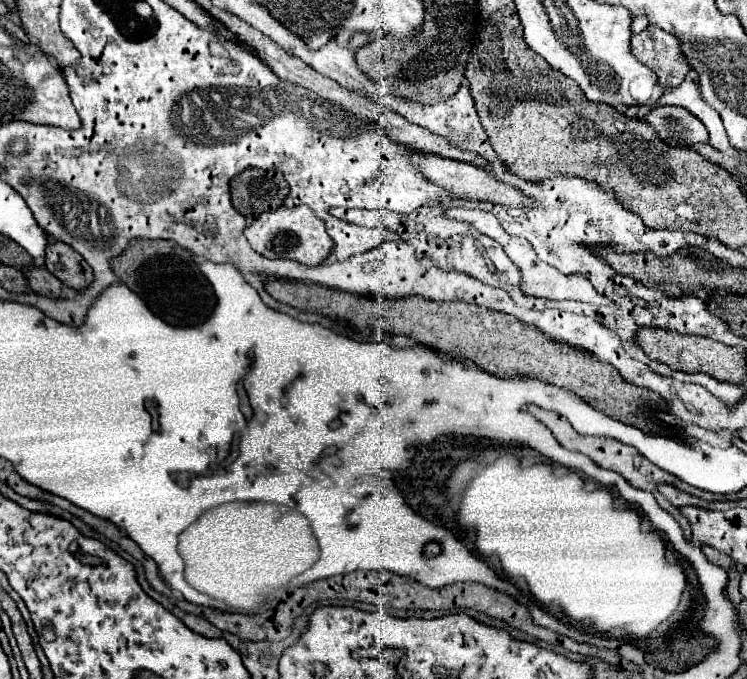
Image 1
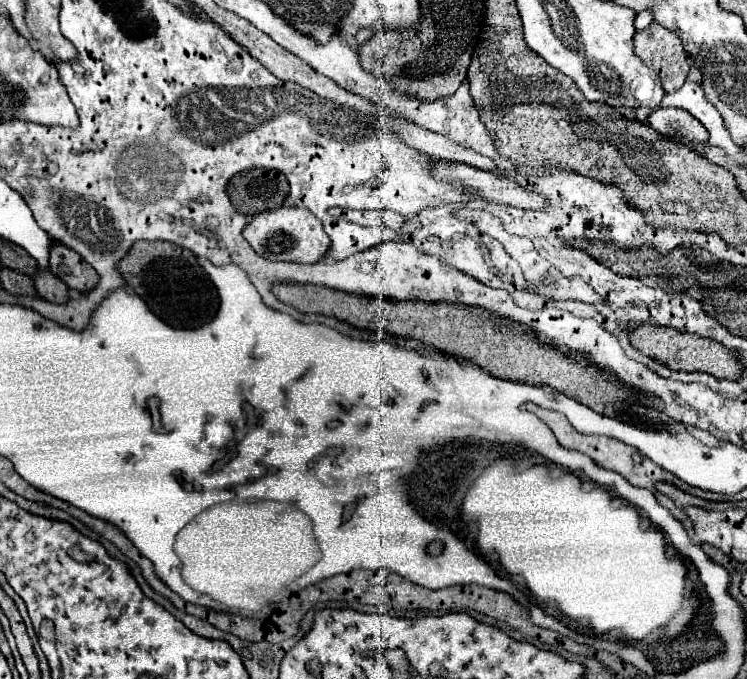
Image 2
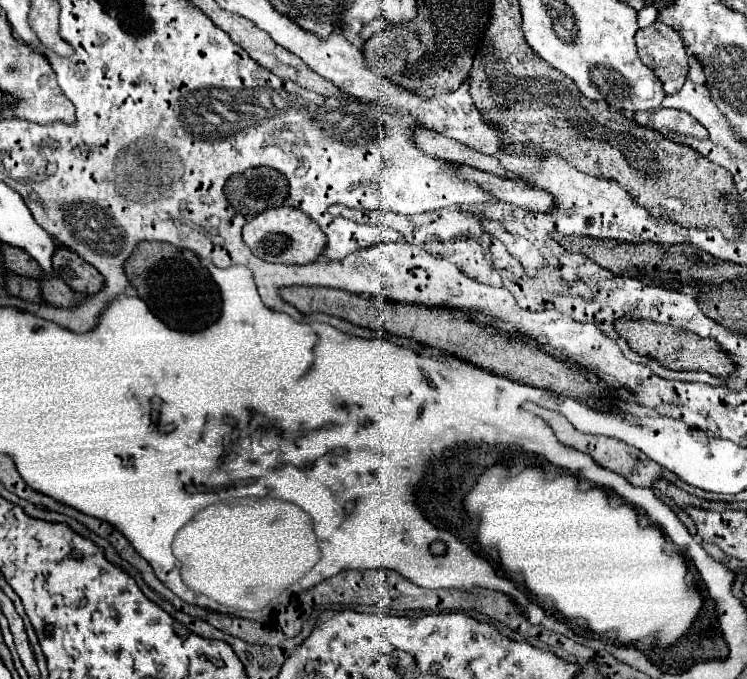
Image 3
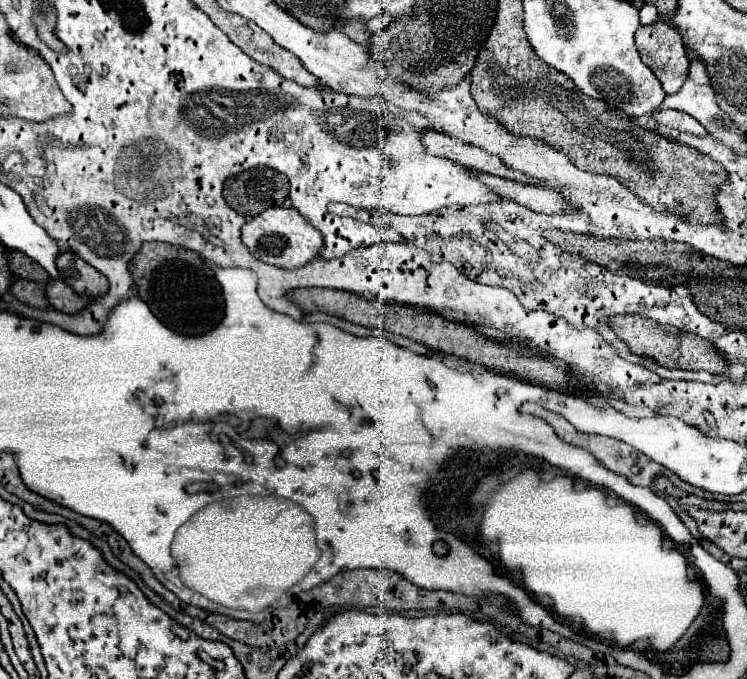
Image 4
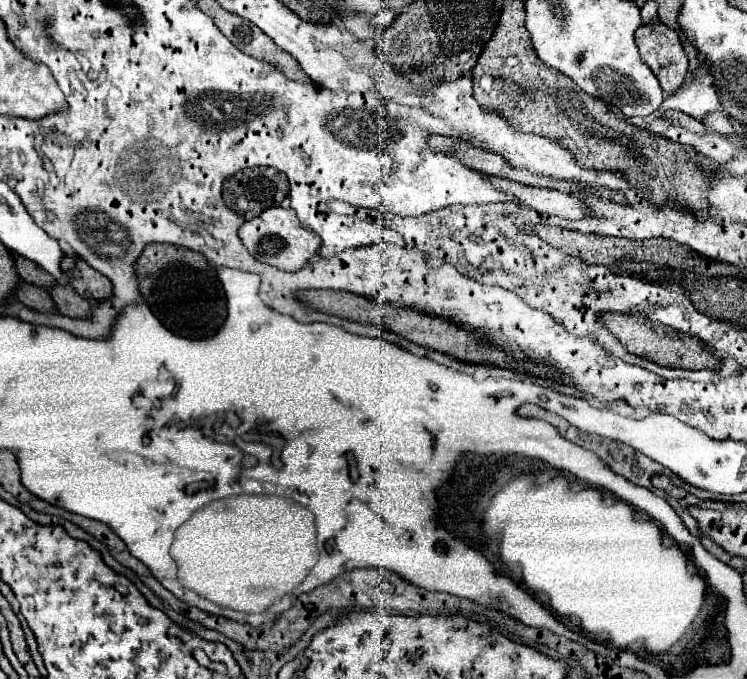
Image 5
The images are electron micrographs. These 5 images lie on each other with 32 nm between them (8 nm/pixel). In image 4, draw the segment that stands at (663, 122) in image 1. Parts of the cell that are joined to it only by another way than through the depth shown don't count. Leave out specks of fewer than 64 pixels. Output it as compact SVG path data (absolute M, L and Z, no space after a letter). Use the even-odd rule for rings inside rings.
M658 110L652 114L652 120L662 128L674 128L680 132L688 132L694 136L706 136L706 128L694 120L690 114L678 112L678 110Z

